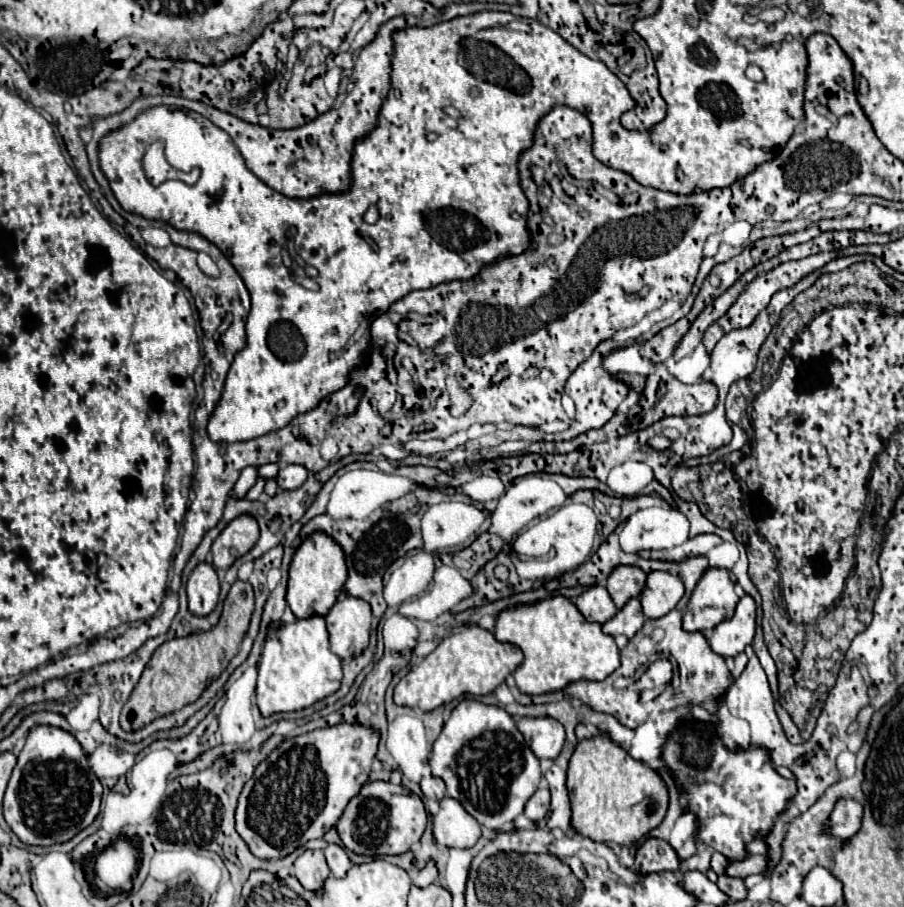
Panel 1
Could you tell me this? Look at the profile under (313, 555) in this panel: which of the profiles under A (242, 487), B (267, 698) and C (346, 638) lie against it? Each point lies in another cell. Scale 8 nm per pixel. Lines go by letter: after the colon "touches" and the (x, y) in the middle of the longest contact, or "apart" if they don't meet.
A: apart
B: touches (311, 616)
C: touches (333, 604)

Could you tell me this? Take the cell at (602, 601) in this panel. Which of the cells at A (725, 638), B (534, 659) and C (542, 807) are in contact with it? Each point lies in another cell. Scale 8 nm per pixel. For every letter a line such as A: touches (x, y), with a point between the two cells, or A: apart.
A: apart
B: touches (584, 616)
C: apart

